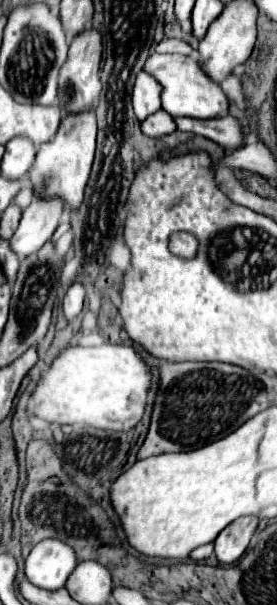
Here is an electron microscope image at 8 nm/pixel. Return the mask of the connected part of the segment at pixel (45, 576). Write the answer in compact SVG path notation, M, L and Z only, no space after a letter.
M45 539L37 543L25 557L25 577L41 589L61 589L75 569L75 551L63 541Z

